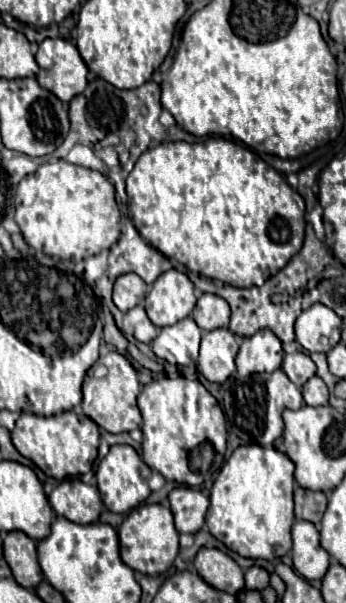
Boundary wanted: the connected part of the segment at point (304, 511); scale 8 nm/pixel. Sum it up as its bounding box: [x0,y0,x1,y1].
[294,486,326,526]

